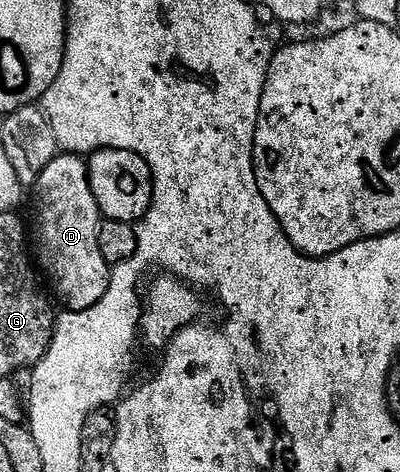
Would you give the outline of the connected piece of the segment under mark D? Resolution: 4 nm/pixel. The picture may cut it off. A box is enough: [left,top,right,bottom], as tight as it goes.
[34,152,110,311]

